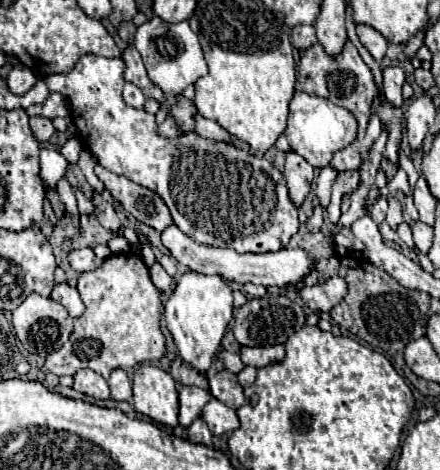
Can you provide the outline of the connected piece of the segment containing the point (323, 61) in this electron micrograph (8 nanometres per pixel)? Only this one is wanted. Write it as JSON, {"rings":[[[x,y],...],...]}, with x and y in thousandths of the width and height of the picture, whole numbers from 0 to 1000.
{"rings":[[[798,87],[784,91],[784,100],[770,117],[743,117],[743,109],[734,109],[730,91],[716,91],[702,104],[693,104],[684,113],[684,130],[675,143],[675,172],[684,177],[684,189],[693,198],[739,206],[752,219],[775,223],[789,236],[798,236],[816,262],[816,279],[811,279],[807,300],[820,300],[830,291],[834,257],[843,245],[843,219],[857,206],[857,185],[852,185],[852,172],[848,172],[839,143],[825,134],[820,117],[811,113],[811,104]]]}

